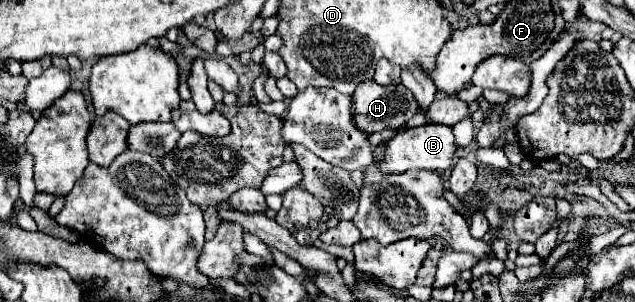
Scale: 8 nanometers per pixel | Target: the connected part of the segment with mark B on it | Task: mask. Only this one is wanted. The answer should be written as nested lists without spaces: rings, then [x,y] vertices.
[[[428,123],[422,127],[414,127],[414,129],[396,133],[388,141],[386,157],[380,165],[380,169],[384,169],[384,173],[404,173],[408,169],[436,169],[438,173],[442,173],[446,169],[452,169],[456,151],[458,151],[458,143],[454,139],[452,127]]]

